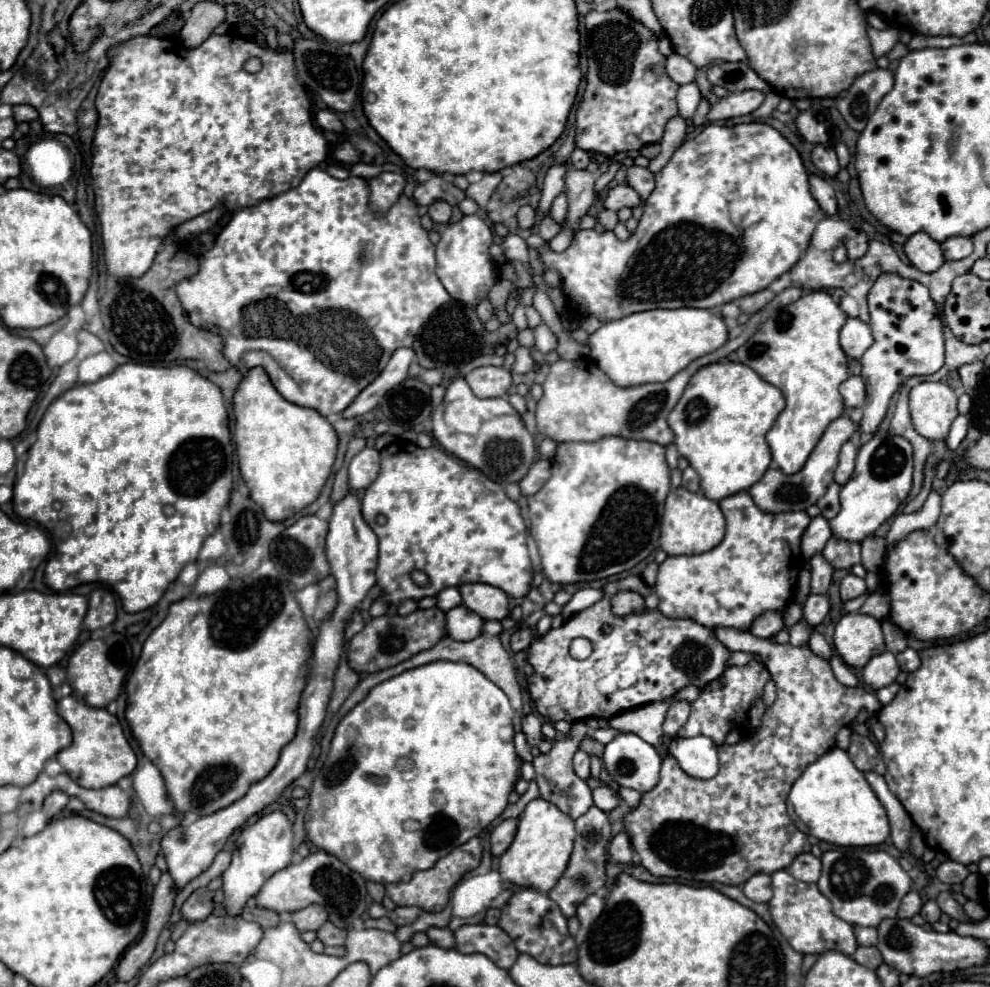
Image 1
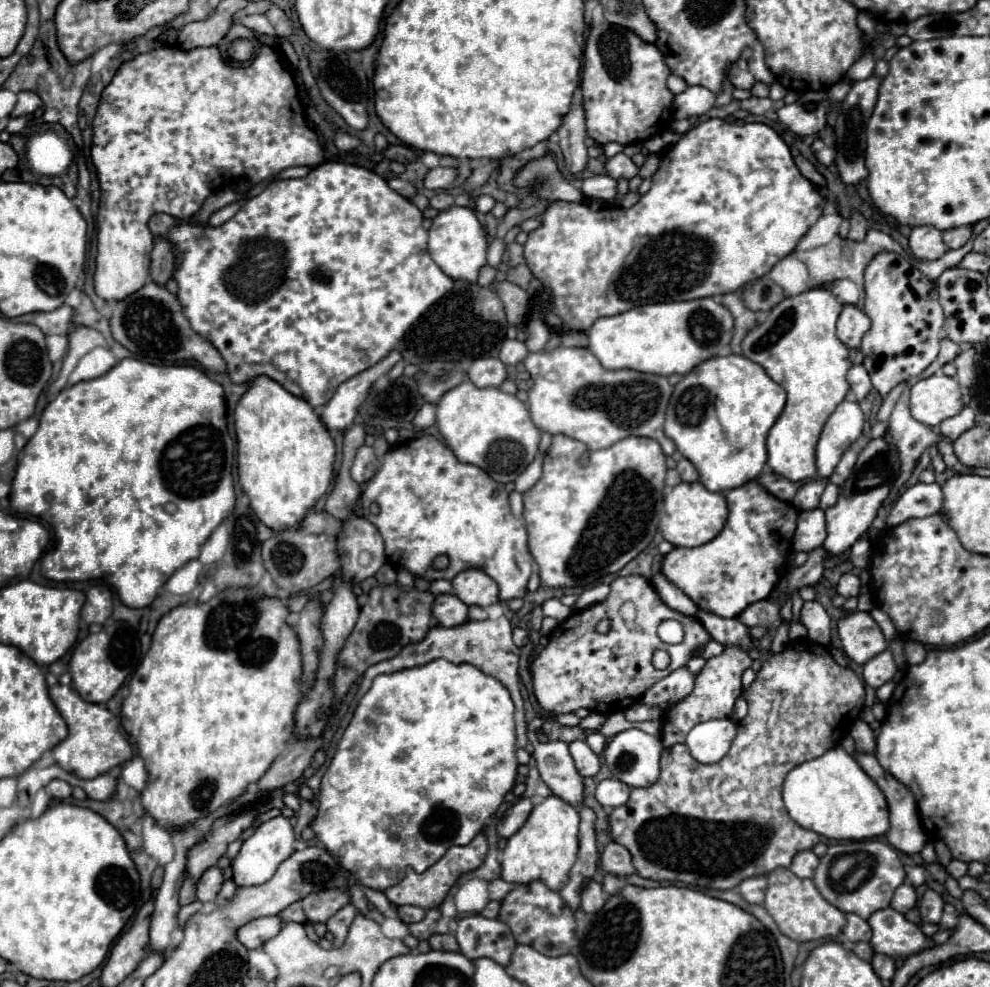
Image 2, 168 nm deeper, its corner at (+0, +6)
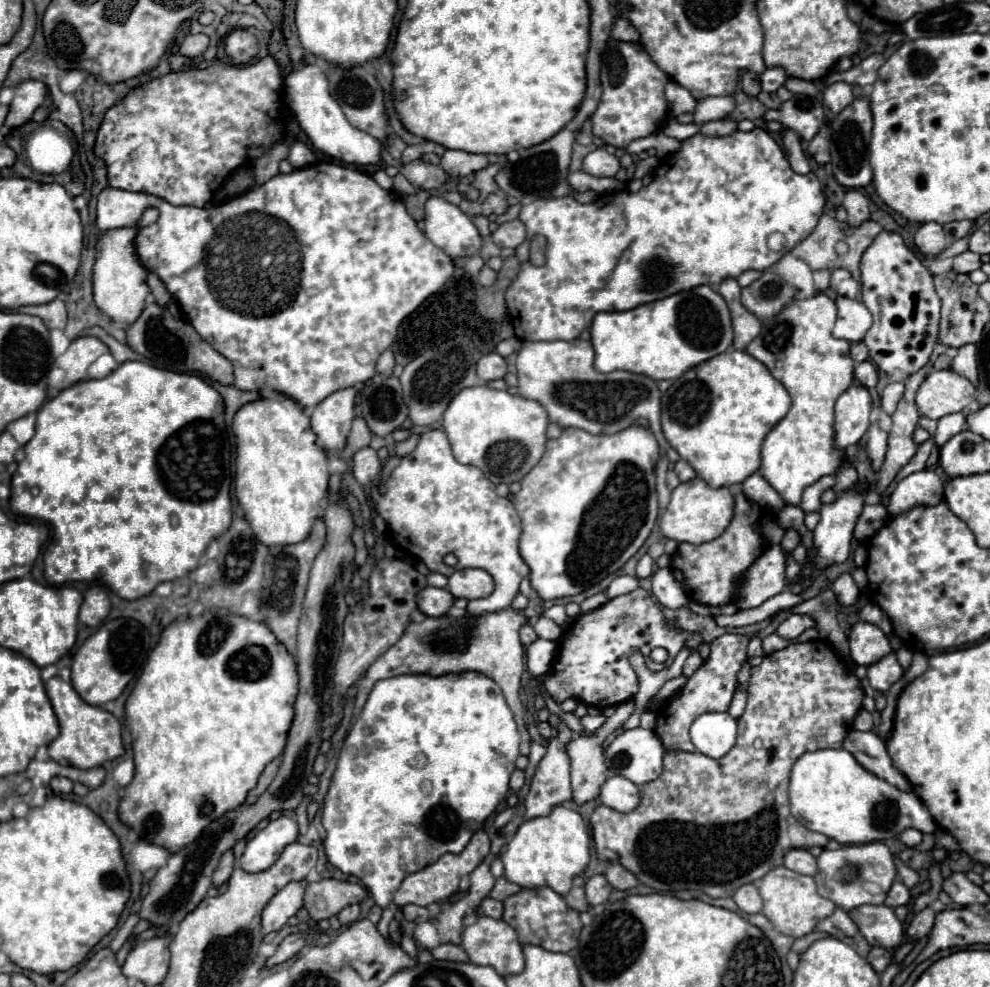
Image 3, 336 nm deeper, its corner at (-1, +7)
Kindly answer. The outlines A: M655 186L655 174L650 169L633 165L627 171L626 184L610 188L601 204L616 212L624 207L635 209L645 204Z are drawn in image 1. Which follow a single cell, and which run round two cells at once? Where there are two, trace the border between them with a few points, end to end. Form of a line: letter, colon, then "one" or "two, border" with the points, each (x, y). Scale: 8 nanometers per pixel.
A: two, border (625, 184), (628, 184), (644, 201)

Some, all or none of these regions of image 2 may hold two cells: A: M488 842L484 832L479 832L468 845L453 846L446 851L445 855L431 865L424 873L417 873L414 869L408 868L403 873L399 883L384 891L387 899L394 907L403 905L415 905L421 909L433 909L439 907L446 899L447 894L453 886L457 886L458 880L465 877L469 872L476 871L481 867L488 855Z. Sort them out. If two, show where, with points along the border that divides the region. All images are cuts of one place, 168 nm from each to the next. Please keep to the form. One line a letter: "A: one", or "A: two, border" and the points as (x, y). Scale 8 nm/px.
A: one

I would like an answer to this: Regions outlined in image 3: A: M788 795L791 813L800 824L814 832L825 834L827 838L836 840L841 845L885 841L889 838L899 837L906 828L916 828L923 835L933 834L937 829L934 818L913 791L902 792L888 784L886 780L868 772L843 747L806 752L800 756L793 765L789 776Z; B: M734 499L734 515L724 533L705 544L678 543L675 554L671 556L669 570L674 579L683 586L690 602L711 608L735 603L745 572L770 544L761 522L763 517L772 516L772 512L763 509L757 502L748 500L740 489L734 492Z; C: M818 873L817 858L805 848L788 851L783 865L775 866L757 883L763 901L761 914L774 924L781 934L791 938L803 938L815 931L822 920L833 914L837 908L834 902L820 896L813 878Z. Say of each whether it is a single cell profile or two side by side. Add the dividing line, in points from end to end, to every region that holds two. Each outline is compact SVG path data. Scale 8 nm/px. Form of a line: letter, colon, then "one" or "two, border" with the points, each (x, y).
A: one
B: one
C: two, border (783, 865), (797, 873), (807, 874), (812, 877)

